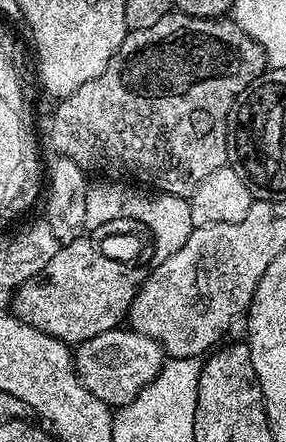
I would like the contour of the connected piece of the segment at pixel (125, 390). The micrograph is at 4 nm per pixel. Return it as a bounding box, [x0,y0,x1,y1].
[73,327,165,409]

